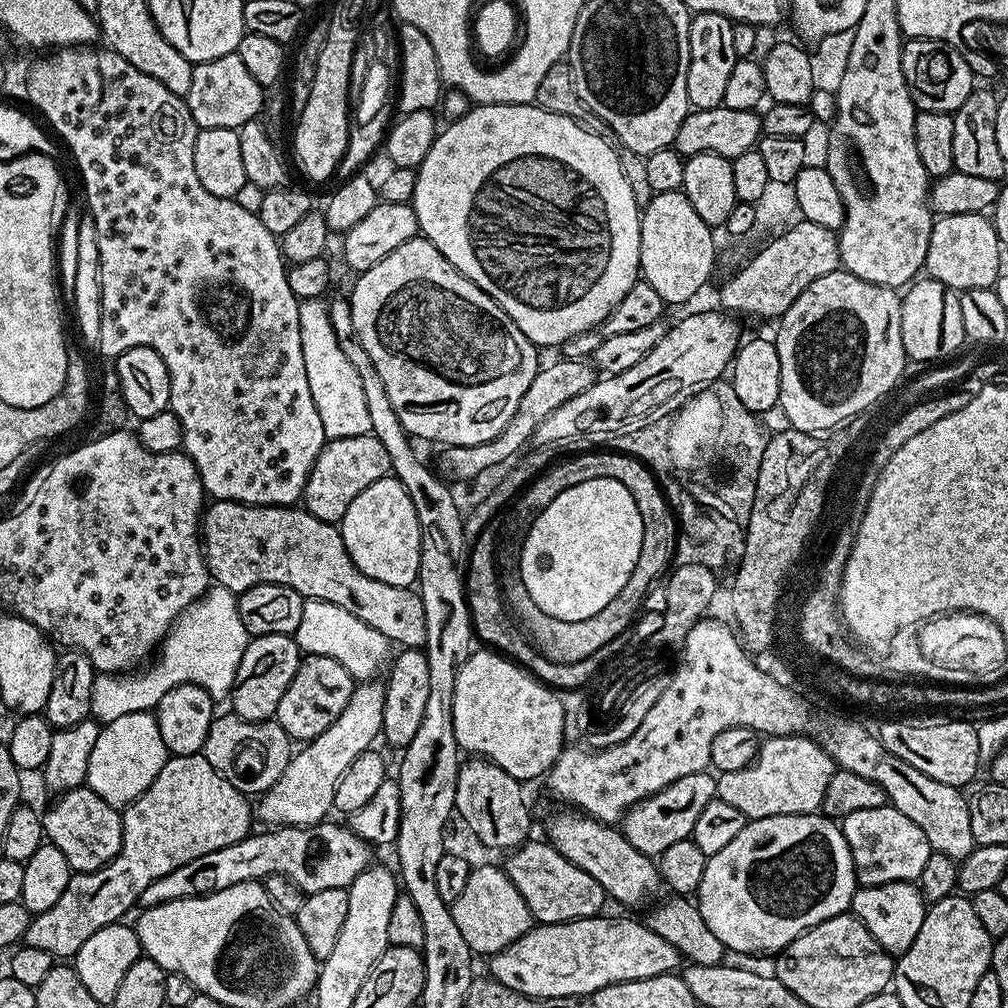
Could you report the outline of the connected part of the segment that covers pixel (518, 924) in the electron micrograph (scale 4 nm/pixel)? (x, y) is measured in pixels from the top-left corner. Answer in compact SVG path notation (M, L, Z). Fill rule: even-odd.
M484 864L481 868L473 867L462 895L450 907L458 931L462 934L462 938L466 938L466 946L470 946L473 954L480 955L481 952L484 958L490 958L495 952L510 946L534 926L530 910L522 894L518 894L518 886L514 886L508 873L497 865L496 868L492 864Z

